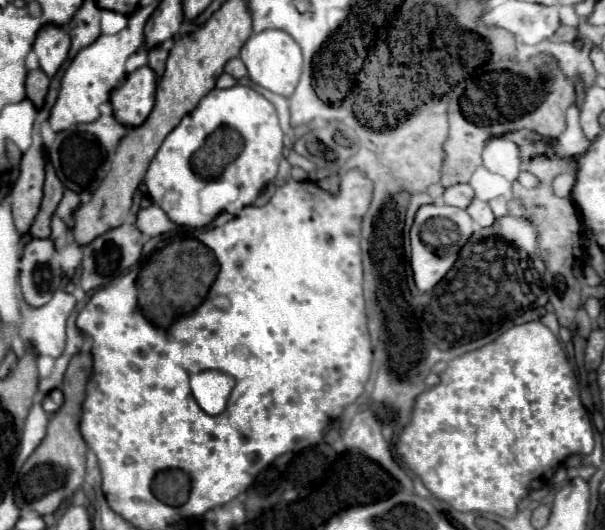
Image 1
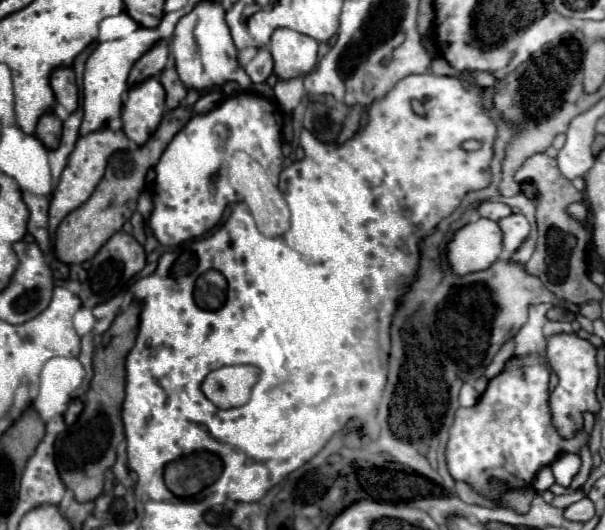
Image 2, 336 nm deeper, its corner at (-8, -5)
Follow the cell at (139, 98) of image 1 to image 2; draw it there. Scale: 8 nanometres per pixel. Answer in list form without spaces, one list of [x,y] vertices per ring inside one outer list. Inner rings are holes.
[[[148,78],[130,88],[128,100],[122,108],[122,130],[138,146],[142,146],[158,128],[166,110],[164,100],[166,92],[158,78]]]

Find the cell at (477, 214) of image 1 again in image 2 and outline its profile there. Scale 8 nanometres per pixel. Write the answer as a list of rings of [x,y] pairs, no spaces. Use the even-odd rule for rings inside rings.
[[[510,214],[508,218],[502,218],[498,224],[504,234],[504,250],[508,254],[514,254],[530,234],[528,220],[522,214]]]

